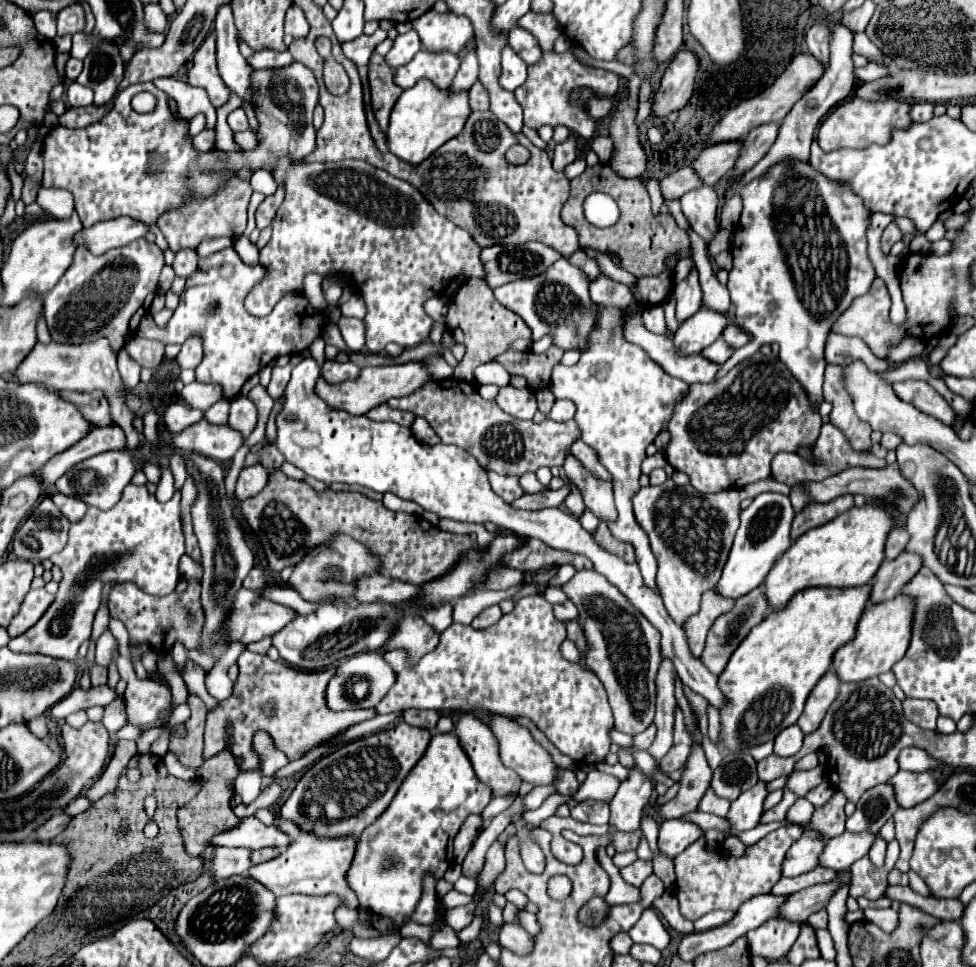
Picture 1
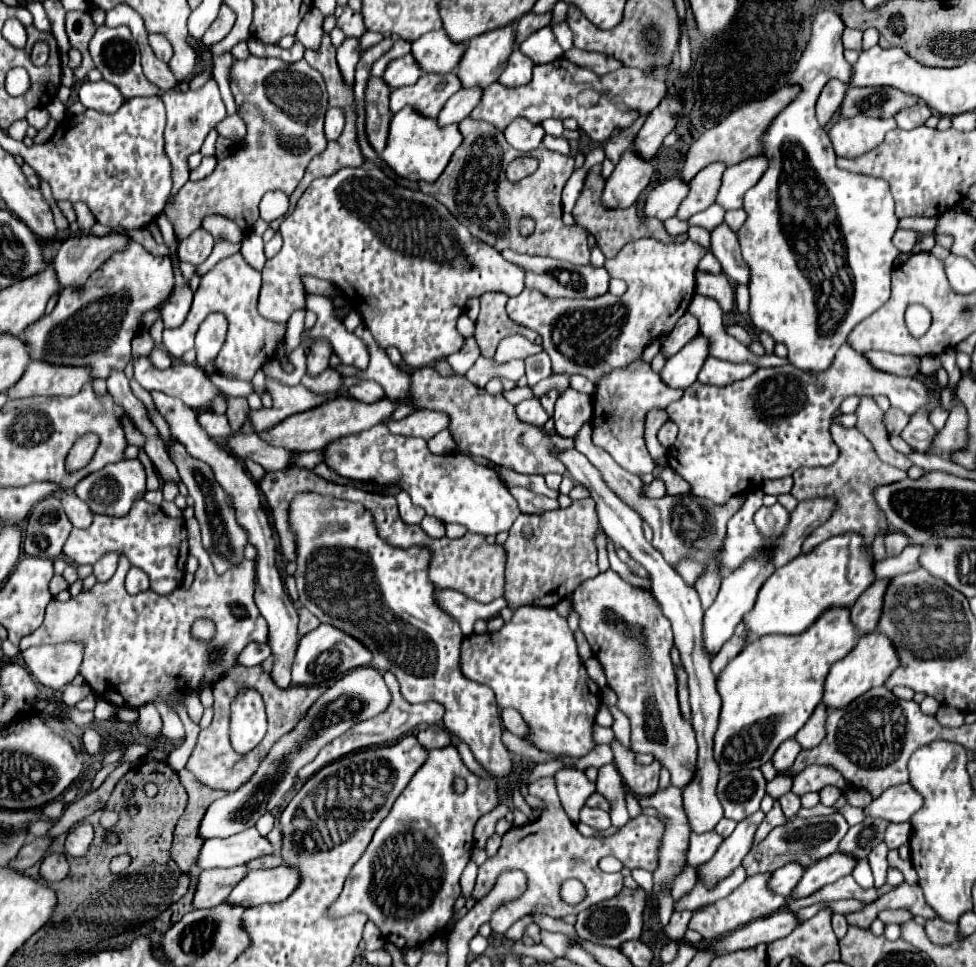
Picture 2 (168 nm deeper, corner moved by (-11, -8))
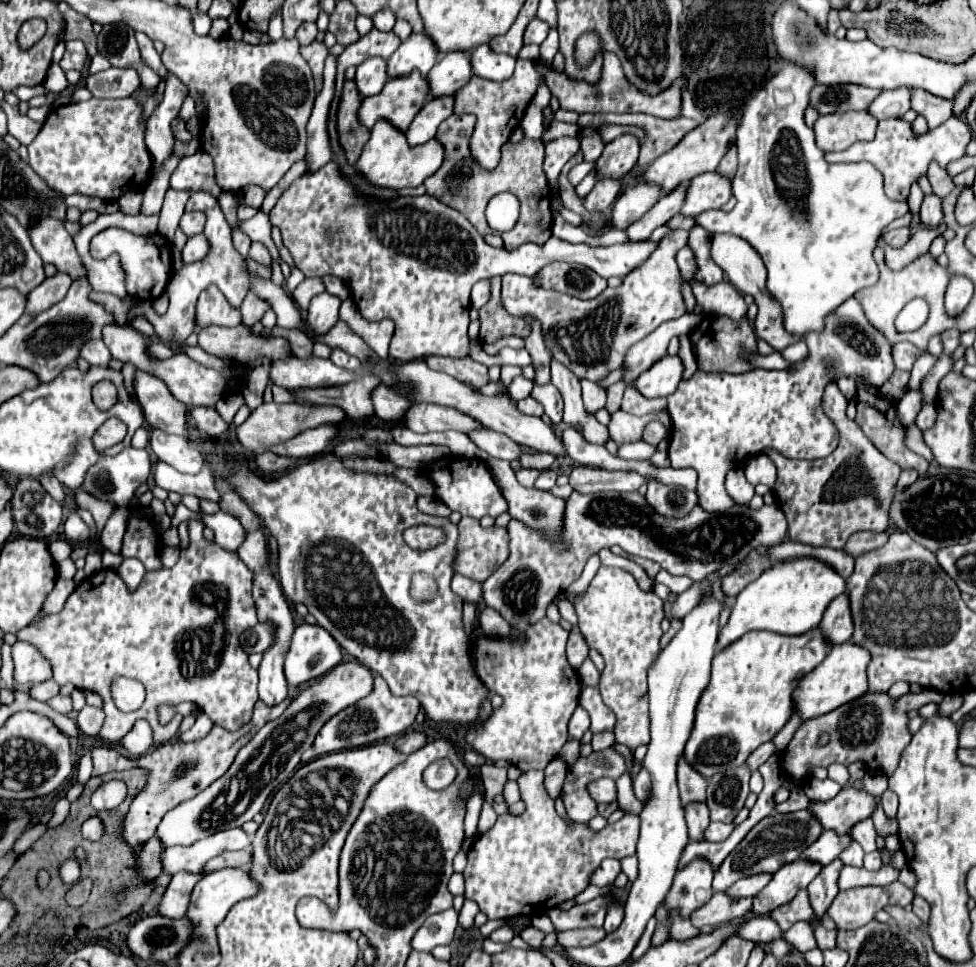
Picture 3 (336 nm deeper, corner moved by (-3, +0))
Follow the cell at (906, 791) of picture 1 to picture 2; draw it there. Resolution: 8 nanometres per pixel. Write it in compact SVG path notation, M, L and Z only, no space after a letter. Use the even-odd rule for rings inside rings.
M910 783L890 787L878 799L866 805L864 815L872 819L888 819L888 823L908 821L922 807L922 797L910 787Z

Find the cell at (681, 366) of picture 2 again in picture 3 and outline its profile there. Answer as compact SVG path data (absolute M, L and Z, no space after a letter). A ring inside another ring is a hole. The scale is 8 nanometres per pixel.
M666 355L638 377L636 389L644 397L672 395L678 389L678 383L682 381L682 373L684 373L684 363L680 355Z

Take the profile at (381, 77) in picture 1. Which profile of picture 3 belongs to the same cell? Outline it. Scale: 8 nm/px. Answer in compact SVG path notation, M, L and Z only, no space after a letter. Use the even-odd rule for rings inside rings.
M346 81L342 89L342 101L338 109L338 133L340 143L348 153L348 161L356 165L366 141L370 139L370 129L360 125L358 107L362 105L362 95L354 81Z

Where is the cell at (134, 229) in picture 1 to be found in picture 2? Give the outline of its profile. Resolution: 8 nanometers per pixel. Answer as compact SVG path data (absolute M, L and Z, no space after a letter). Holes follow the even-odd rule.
M68 235L62 241L58 255L52 259L60 287L82 287L92 271L96 271L114 251L126 245L126 235L76 237Z

